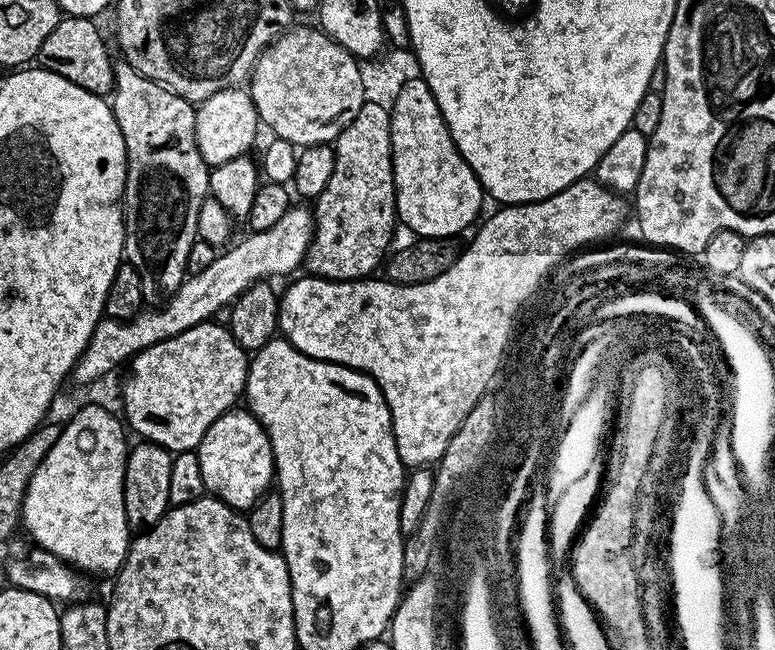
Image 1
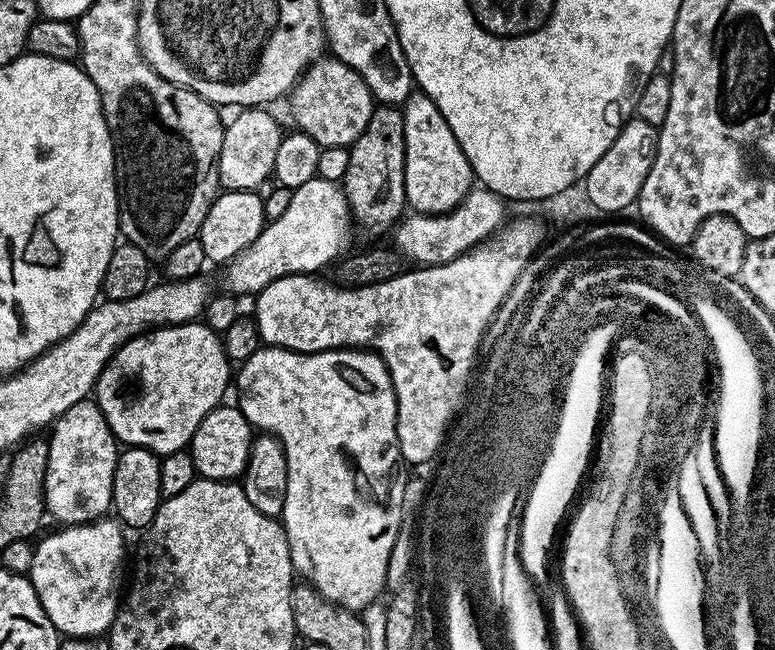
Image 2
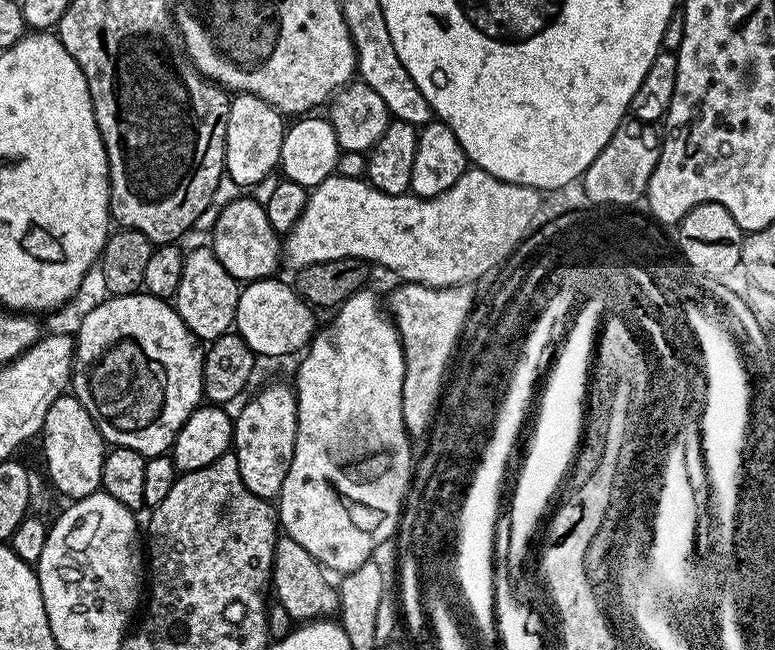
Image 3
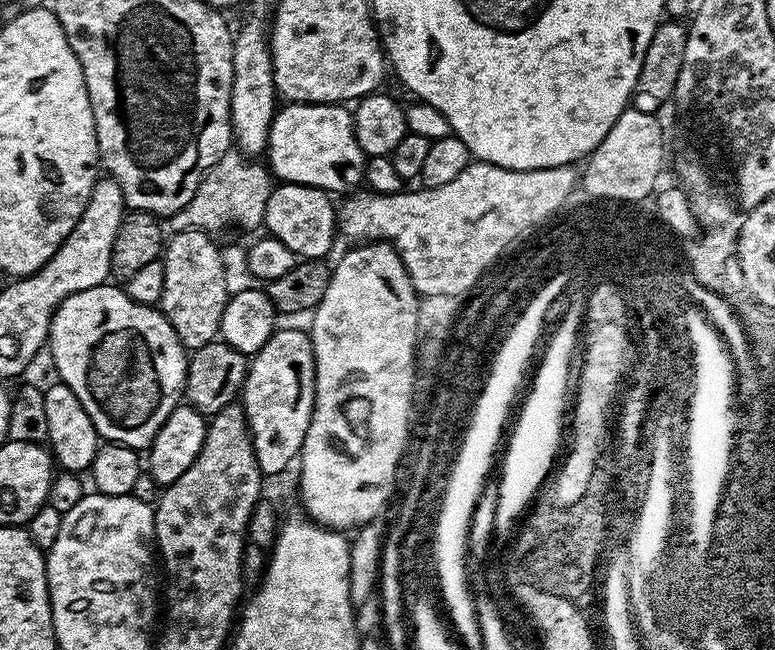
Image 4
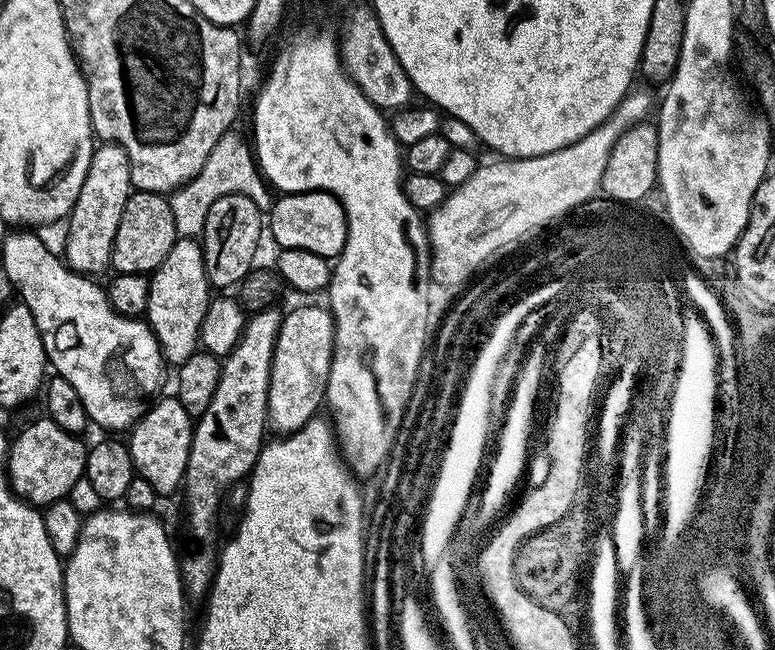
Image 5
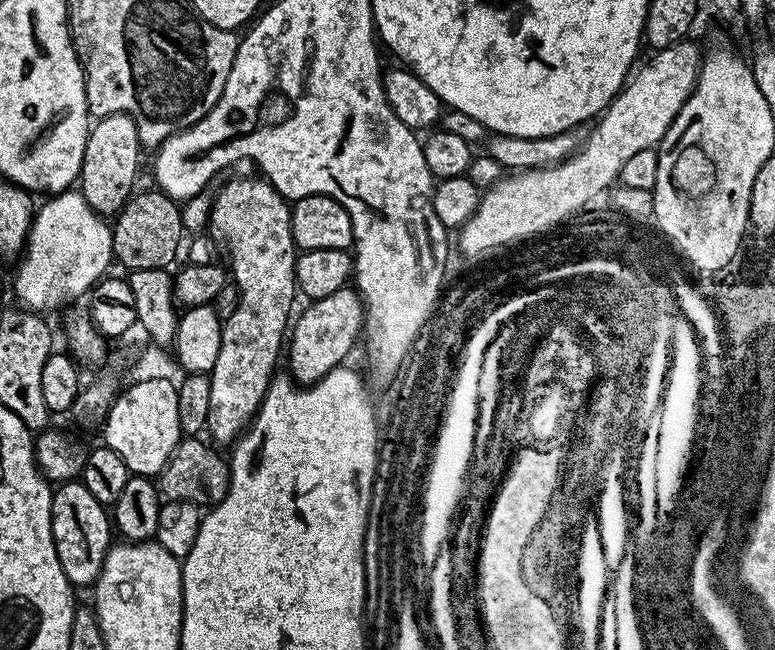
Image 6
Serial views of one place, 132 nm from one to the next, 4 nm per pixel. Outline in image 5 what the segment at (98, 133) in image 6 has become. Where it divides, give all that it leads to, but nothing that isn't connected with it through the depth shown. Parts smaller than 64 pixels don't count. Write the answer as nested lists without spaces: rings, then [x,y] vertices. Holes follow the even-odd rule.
[[[111,142],[97,143],[90,170],[86,170],[86,182],[82,182],[82,190],[66,217],[68,237],[64,240],[62,256],[73,272],[97,274],[111,265],[114,233],[118,230],[122,209],[133,191],[132,171],[124,147]]]

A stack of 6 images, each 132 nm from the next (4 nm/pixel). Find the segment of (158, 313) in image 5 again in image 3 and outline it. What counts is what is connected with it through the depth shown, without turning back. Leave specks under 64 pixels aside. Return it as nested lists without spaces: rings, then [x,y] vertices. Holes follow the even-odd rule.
[[[211,247],[196,248],[185,255],[182,282],[178,282],[174,307],[197,340],[211,342],[235,325],[240,289],[241,285],[230,274],[226,274],[226,266],[218,262]]]

